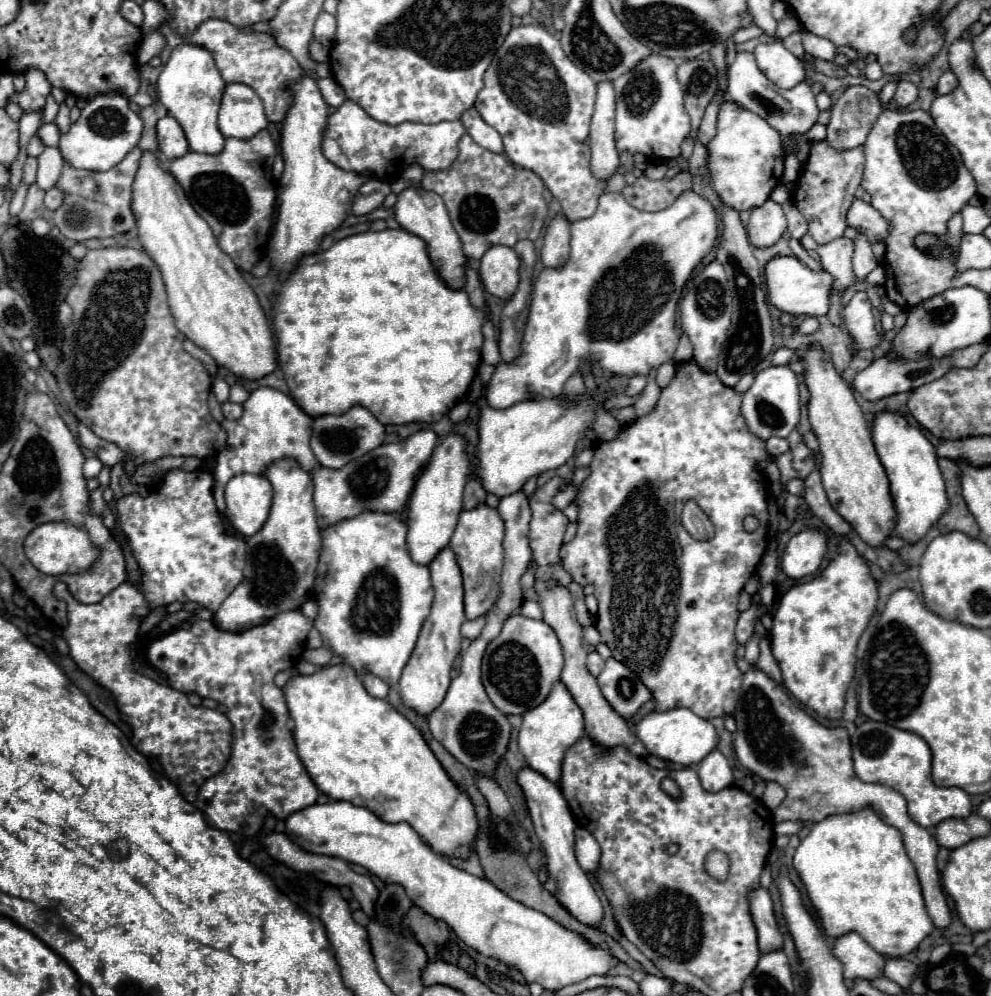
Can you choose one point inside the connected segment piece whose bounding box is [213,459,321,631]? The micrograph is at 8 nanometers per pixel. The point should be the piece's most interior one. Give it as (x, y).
(281, 558)

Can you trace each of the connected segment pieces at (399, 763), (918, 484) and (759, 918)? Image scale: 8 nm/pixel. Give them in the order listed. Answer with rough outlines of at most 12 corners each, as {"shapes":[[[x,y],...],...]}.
{"shapes":[[[349,665],[283,687],[319,791],[469,857],[473,801]],[[897,411],[871,433],[915,543],[947,509],[937,451]],[[767,889],[751,893],[761,953],[783,949],[783,935]]]}

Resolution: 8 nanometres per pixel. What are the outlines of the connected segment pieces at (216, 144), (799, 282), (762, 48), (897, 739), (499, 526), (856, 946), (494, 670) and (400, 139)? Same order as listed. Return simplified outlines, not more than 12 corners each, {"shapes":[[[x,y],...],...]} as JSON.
{"shapes":[[[209,49],[171,51],[157,97],[191,151],[215,155],[225,81]],[[795,255],[765,265],[767,301],[789,315],[827,315],[831,277]],[[781,41],[759,43],[759,69],[781,89],[805,79],[803,61]],[[865,721],[851,735],[855,773],[907,799],[925,829],[973,813],[959,787],[931,781],[915,733]],[[479,503],[451,537],[465,615],[477,619],[499,597],[503,519]],[[857,933],[833,943],[845,979],[883,977],[885,957]],[[511,615],[481,671],[505,715],[539,705],[563,669],[555,631]],[[345,101],[325,157],[393,183],[411,165],[449,171],[461,121],[387,125]]]}

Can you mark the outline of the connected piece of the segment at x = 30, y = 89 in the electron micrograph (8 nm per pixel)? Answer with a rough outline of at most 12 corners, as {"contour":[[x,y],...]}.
{"contour":[[37,69],[25,73],[25,89],[13,93],[23,113],[41,111],[51,85]]}

